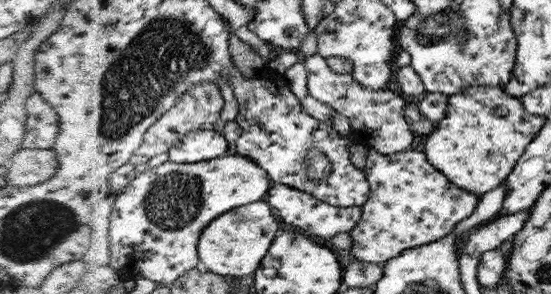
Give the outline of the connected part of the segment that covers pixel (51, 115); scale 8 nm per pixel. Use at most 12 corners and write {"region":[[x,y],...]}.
{"region":[[36,91],[27,98],[22,147],[51,150],[56,111]]}

